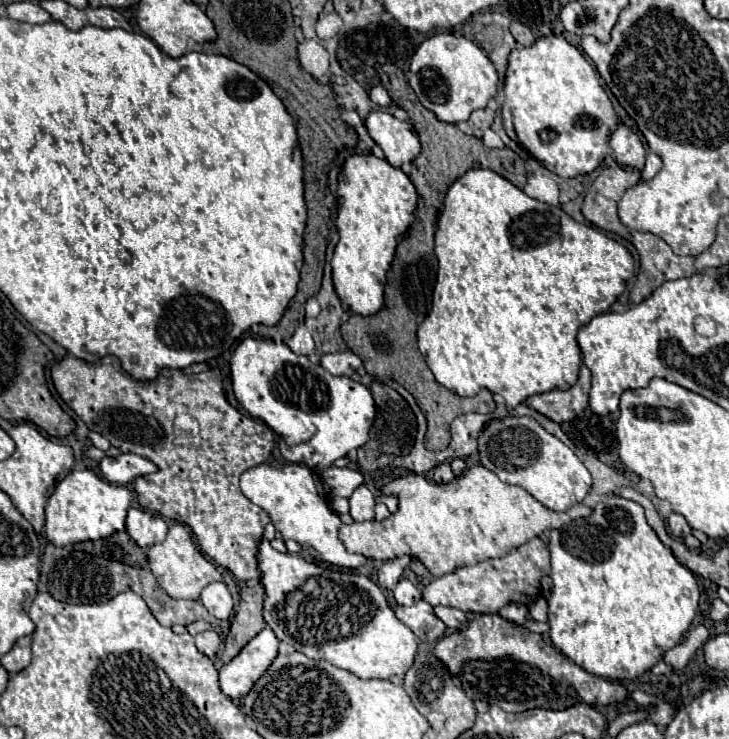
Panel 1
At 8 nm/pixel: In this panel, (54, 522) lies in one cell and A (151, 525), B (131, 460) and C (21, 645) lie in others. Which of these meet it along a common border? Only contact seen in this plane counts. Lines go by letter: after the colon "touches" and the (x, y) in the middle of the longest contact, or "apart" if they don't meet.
A: touches (125, 518)
B: touches (114, 482)
C: apart

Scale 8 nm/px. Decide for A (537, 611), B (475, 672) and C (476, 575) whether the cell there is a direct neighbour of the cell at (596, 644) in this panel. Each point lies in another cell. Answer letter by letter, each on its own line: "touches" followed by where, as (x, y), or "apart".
A: touches (547, 610)
B: touches (582, 667)
C: touches (549, 559)

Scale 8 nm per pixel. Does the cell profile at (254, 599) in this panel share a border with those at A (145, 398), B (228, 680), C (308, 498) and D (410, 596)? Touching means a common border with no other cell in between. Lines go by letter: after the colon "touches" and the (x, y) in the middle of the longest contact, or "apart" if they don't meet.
A: touches (251, 579)
B: touches (244, 646)
C: apart
D: apart

